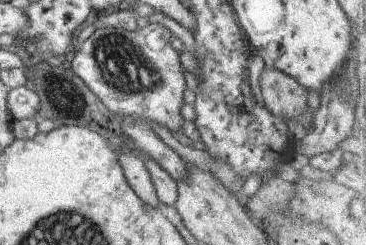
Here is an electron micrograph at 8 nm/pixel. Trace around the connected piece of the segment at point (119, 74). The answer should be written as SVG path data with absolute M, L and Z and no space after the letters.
M147 24L135 31L123 28L95 30L76 51L71 68L112 112L166 126L182 134L182 106L186 79L179 53L170 42L174 35L162 24Z

